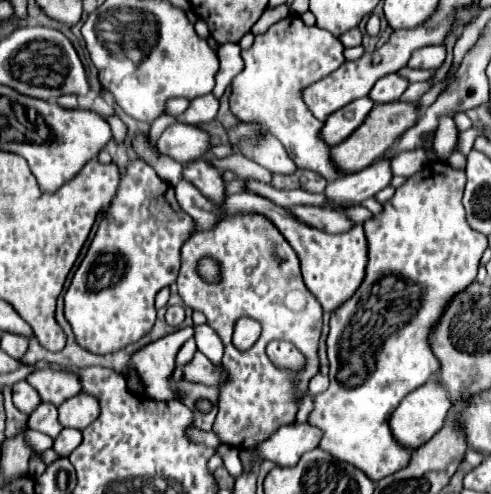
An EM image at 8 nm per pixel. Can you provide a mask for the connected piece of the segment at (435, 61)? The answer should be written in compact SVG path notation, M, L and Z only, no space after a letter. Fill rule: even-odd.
M428 46L428 48L420 48L412 54L408 66L410 68L418 68L418 70L430 70L430 68L438 68L444 62L446 50L444 46Z

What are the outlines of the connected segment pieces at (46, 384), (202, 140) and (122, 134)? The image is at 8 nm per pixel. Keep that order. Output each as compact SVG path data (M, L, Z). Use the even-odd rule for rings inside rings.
M67 369L34 370L32 374L28 374L26 382L40 394L44 402L52 402L54 406L60 406L64 400L80 392L78 375Z
M172 124L158 138L160 152L172 156L180 164L204 158L210 152L210 134L194 124Z
M116 114L108 116L106 120L108 120L108 124L110 124L112 132L114 132L114 140L116 140L116 142L122 142L122 140L126 138L126 126L124 126L124 122L122 122Z

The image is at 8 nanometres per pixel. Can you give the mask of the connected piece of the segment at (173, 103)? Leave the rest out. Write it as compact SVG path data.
M174 98L174 100L170 100L170 104L168 104L168 108L166 108L166 114L180 116L182 112L186 112L186 110L188 110L188 104L190 104L190 100L184 100L184 98Z

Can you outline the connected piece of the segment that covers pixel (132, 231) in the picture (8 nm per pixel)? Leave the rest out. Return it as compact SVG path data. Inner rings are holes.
M130 160L120 180L120 188L110 208L104 212L96 236L90 242L90 248L64 296L66 320L70 322L82 348L94 354L110 354L138 342L152 330L156 322L154 296L164 286L174 284L178 278L180 246L188 240L188 224L192 224L192 218L184 214L184 210L180 210L174 188L168 182L160 180L160 176L156 176L156 172L144 160Z

